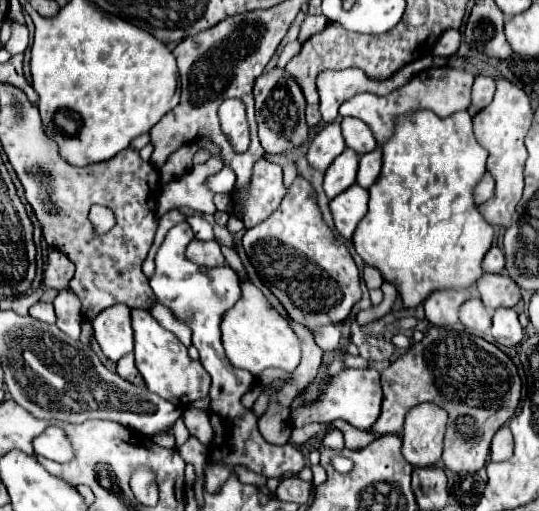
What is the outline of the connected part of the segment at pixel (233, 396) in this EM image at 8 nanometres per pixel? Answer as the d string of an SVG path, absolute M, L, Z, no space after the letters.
M179 223L169 229L165 241L161 243L157 255L155 255L155 273L151 277L151 289L155 291L159 303L169 307L177 319L185 321L193 331L193 345L199 349L201 365L211 375L211 425L215 431L215 437L211 441L211 447L207 449L207 455L215 459L217 463L205 469L205 489L217 491L223 481L229 477L233 465L243 465L263 477L291 477L297 475L305 467L303 453L293 445L271 445L263 439L263 435L257 429L257 417L251 409L245 409L239 399L251 389L255 383L255 377L243 369L237 369L229 365L229 359L225 357L223 345L221 345L221 317L239 301L241 287L235 271L229 265L205 269L195 265L185 257L187 245L195 239L189 223Z

